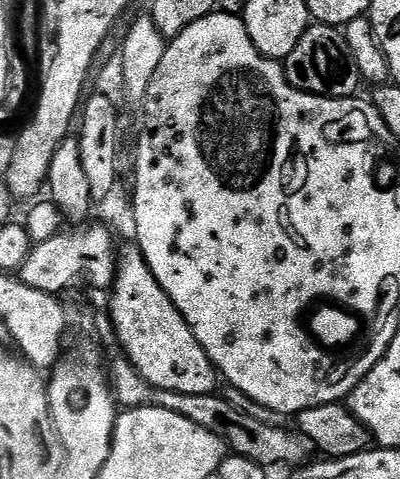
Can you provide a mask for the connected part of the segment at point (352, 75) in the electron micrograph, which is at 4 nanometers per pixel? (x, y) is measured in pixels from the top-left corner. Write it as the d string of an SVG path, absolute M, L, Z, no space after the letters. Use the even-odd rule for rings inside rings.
M314 22L309 26L303 37L299 37L299 45L284 59L283 66L289 84L308 95L352 99L363 87L359 65L355 65L355 57L351 57L351 49L347 49L344 34L327 23Z

